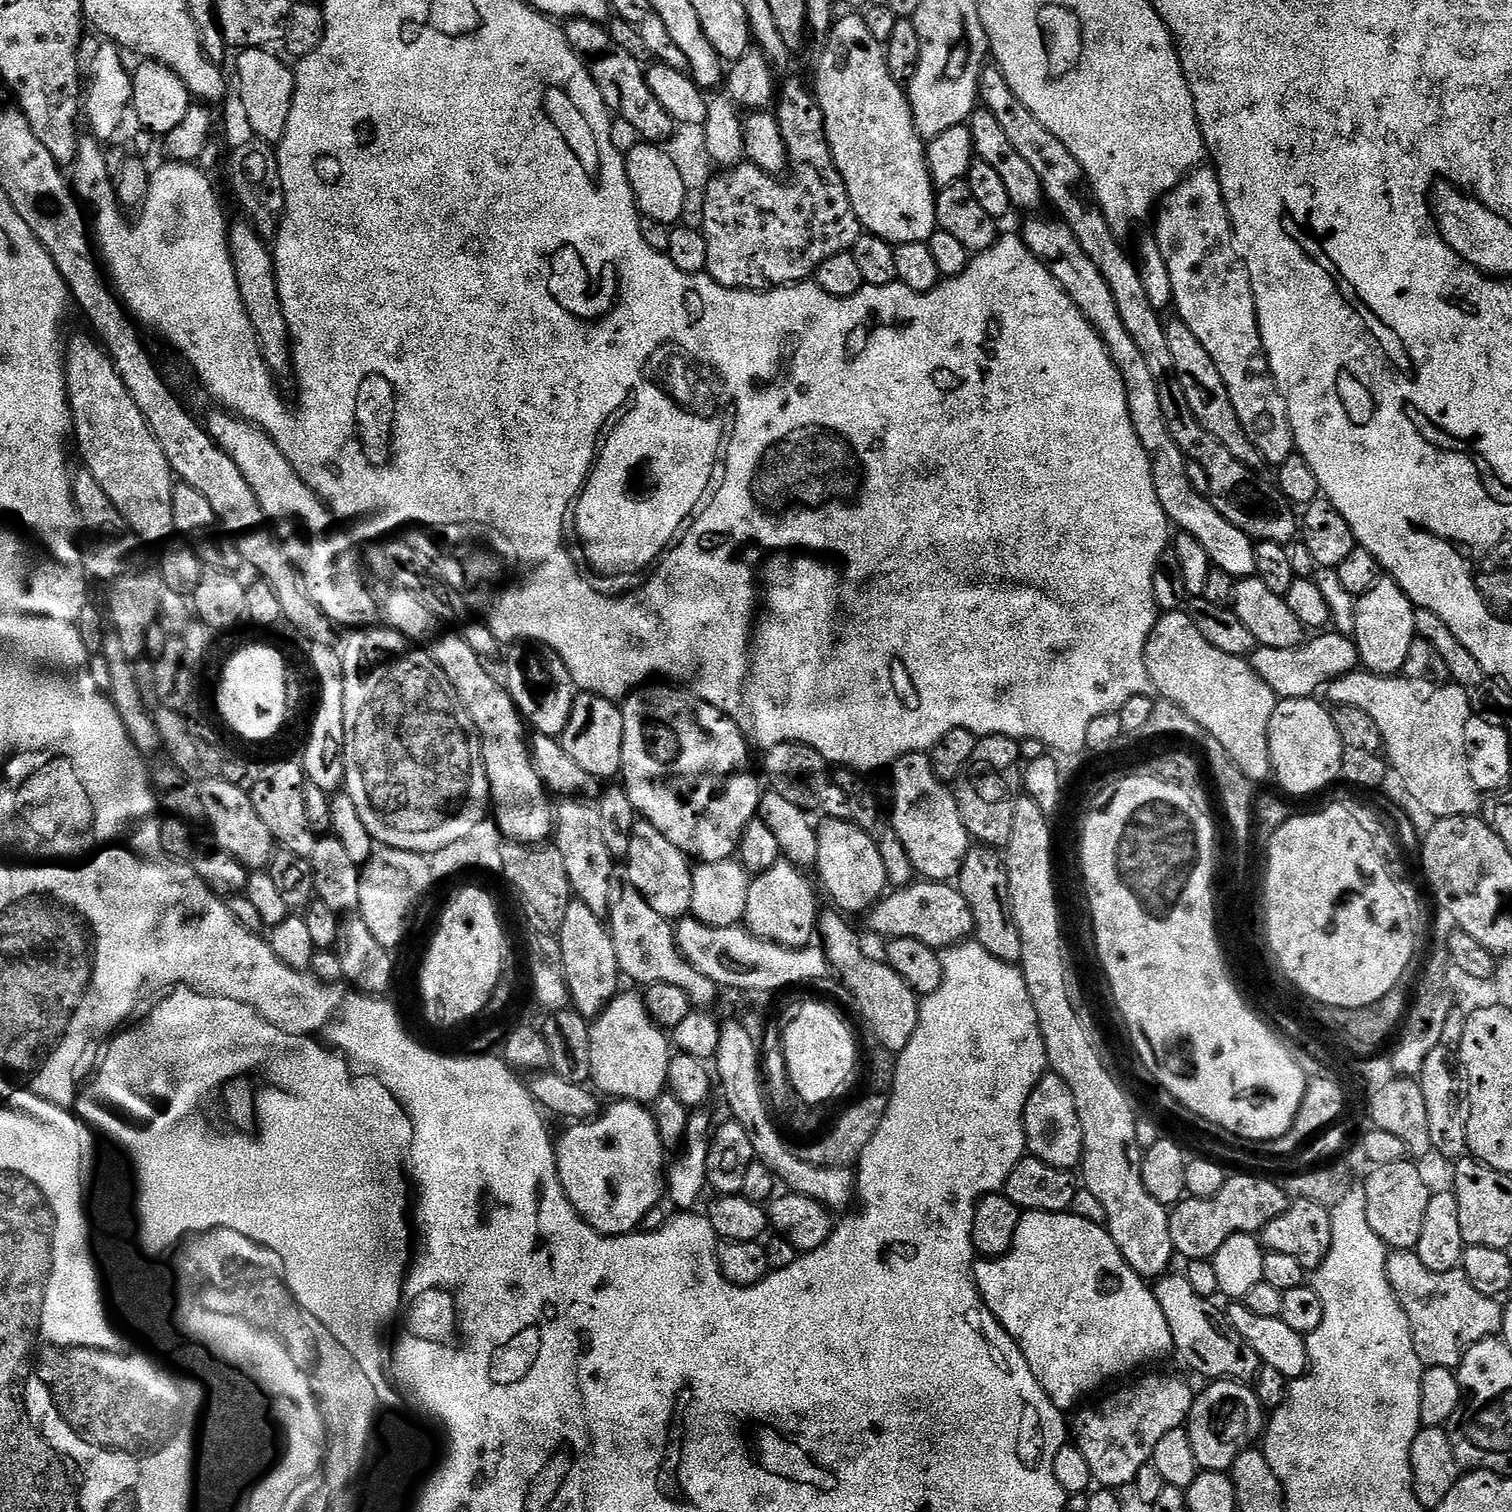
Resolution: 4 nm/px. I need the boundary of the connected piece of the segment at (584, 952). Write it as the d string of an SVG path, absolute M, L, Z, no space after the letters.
M572 898L566 906L558 941L560 941L558 960L563 965L571 1007L585 1018L599 1016L608 1001L617 995L616 976L618 977L620 972L612 945L612 934L608 931L607 923L601 916L594 914L590 906Z

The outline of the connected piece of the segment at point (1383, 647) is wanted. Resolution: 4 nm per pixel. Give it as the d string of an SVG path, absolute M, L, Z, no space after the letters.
M1380 578L1368 592L1355 601L1354 639L1360 651L1360 664L1376 676L1395 676L1403 673L1410 642L1418 635L1412 599L1391 578Z

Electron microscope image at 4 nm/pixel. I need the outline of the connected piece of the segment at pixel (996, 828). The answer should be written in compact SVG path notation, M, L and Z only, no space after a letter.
M985 736L977 739L970 762L958 774L954 785L954 795L958 814L966 826L969 837L977 845L1003 849L1010 842L1010 830L1014 827L1014 806L1022 792L1022 761L1020 745L1010 736Z

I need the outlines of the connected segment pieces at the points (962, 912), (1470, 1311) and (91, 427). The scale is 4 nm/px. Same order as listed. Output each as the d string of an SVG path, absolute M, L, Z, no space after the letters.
M913 882L889 891L867 913L866 919L880 936L893 940L916 939L935 950L943 950L967 941L974 932L972 911L966 898L962 898L959 887L948 882Z
M1392 1250L1388 1254L1386 1274L1390 1286L1412 1327L1414 1350L1420 1361L1427 1367L1455 1370L1459 1368L1464 1357L1464 1351L1469 1346L1495 1337L1503 1329L1504 1308L1501 1301L1486 1294L1478 1294L1478 1290L1474 1290L1474 1286L1470 1286L1466 1274L1462 1270L1435 1272L1422 1266L1422 1262L1416 1257L1415 1251Z
M91 335L88 336L74 337L66 344L66 351L62 356L68 407L72 409L74 444L76 440L80 447L80 456L84 459L83 467L88 469L98 480L99 486L110 496L110 501L117 507L119 519L132 527L131 535L144 539L148 544L156 544L176 532L172 509L174 473L166 462L166 454L162 454L162 446L158 446L154 434L149 430L146 418L142 418L142 410L134 406L134 398L130 398L130 390L126 390L118 370L112 365L111 356Z

